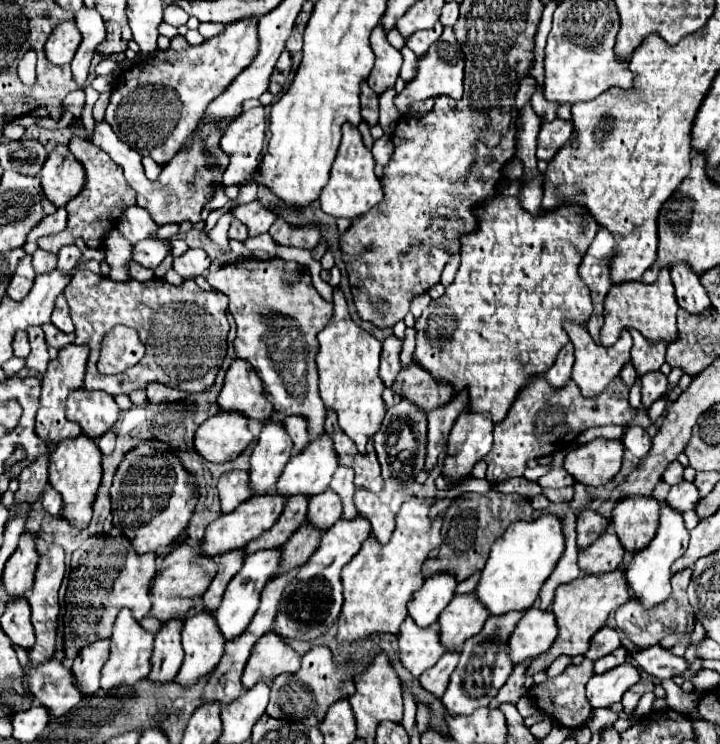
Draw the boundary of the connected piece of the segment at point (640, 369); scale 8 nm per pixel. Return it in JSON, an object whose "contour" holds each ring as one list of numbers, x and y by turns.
{"contour":[[631,330,633,348,631,348,631,362,637,368,637,374,647,374,651,370,659,370,665,362,665,348,667,344,653,344,643,338,643,334]]}

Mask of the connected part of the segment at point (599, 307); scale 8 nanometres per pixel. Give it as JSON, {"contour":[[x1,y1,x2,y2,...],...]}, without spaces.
{"contour":[[601,226,579,266,579,274,583,282,589,286,593,298,593,314,587,322,587,330,595,342,599,342,599,330,603,326,603,298,611,288,609,264,613,254,615,254,615,236]]}

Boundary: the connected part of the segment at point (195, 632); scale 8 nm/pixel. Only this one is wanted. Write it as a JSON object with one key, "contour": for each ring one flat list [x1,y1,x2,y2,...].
{"contour":[[201,610,195,616,187,618,181,636,185,660,175,680,183,686,191,686,219,664,225,642,223,634,219,634,215,614,207,614,207,610]]}

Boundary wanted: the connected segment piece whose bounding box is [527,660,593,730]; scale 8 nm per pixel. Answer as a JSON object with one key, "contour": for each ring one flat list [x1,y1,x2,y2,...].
{"contour":[[583,660,579,666,567,666,559,676,555,678,549,678,547,682,543,684,535,684,527,696,531,700,535,700,537,708,545,714,551,716,551,720,555,724,561,724,565,728,579,728,587,722,587,718,591,716,591,704,587,702,587,696,585,696,585,684,589,682,589,678,593,676,593,660]]}

